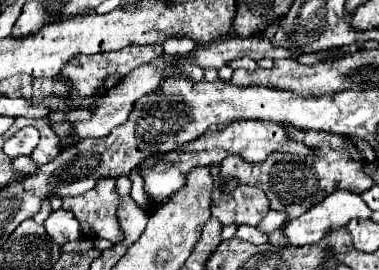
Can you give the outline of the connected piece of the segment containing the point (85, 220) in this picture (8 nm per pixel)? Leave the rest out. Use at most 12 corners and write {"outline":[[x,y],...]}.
{"outline":[[112,177],[62,199],[84,237],[122,241]]}

